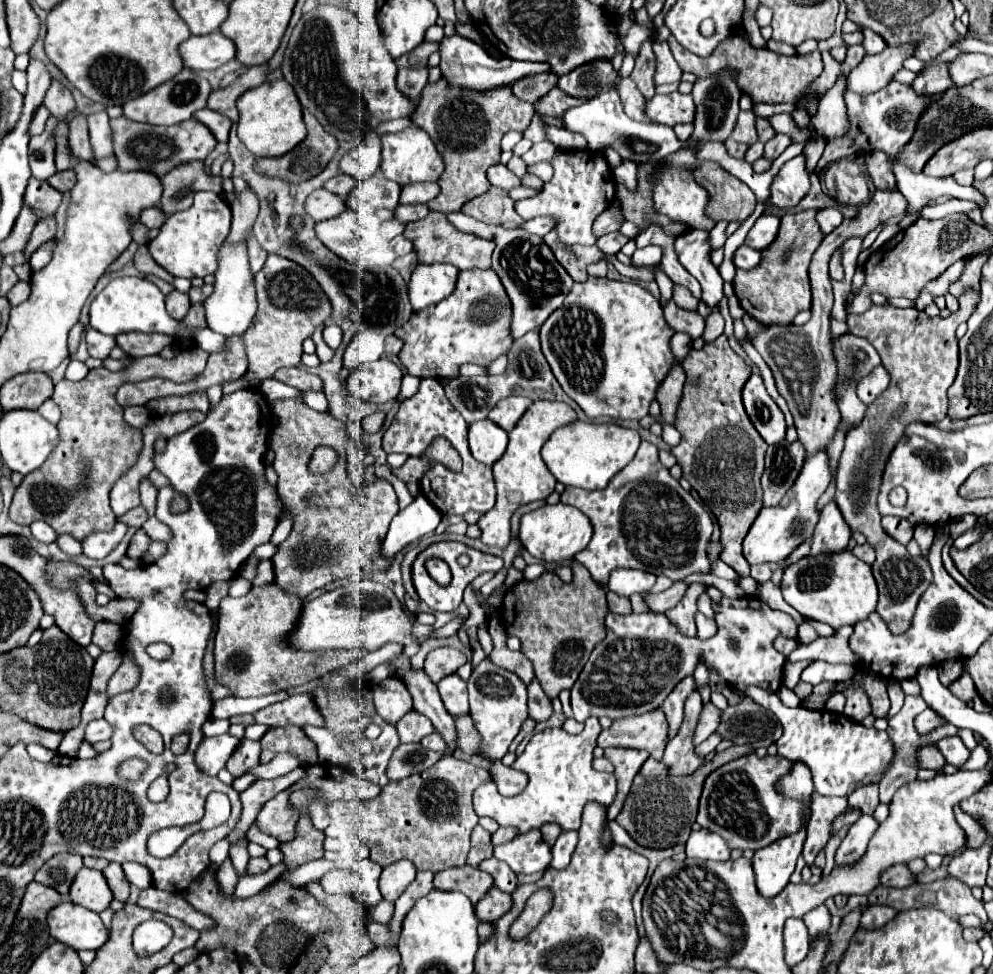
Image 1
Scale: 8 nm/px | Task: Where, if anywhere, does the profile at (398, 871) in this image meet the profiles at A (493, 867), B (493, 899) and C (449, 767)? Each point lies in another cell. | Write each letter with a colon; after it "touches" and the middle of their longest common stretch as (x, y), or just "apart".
A: apart
B: apart
C: touches (401, 859)

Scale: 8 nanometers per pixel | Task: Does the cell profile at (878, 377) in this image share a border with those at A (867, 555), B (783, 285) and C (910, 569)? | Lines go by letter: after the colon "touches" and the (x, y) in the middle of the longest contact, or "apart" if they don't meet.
A: apart
B: apart
C: touches (886, 386)

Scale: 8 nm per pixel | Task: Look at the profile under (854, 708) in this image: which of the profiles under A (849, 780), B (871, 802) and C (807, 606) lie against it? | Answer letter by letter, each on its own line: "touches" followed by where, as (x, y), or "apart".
A: touches (851, 718)
B: apart
C: apart

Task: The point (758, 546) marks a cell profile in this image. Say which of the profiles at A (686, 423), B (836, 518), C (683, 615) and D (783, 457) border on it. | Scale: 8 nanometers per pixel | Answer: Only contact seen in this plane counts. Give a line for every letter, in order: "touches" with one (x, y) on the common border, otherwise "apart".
A: touches (746, 535)
B: touches (814, 526)
C: apart
D: touches (790, 486)

